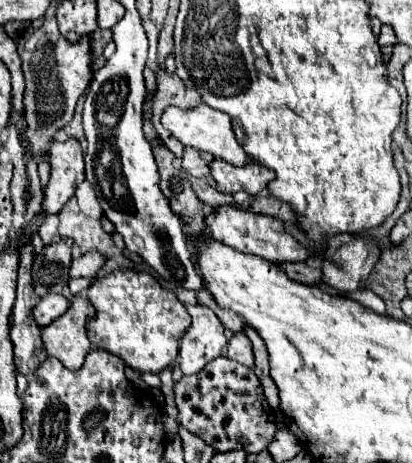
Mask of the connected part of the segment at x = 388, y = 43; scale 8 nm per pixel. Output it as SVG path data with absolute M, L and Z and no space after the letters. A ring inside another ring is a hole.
M382 26L380 36L378 36L378 44L380 44L380 50L382 50L384 62L388 62L390 54L392 54L392 48L394 48L394 44L396 44L396 36L394 36L394 32L392 32L390 26Z

